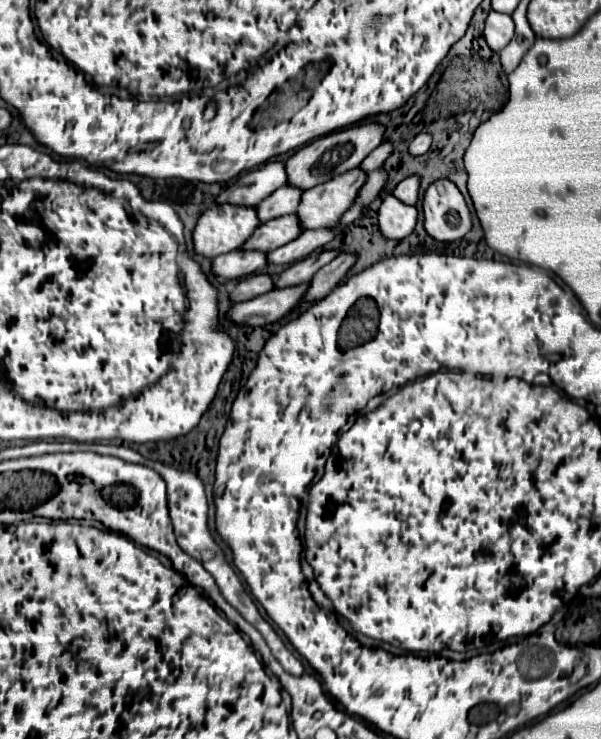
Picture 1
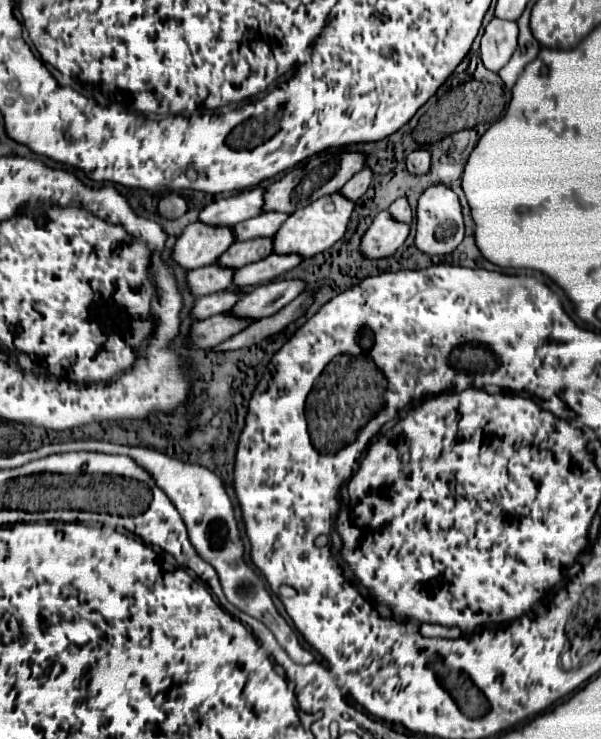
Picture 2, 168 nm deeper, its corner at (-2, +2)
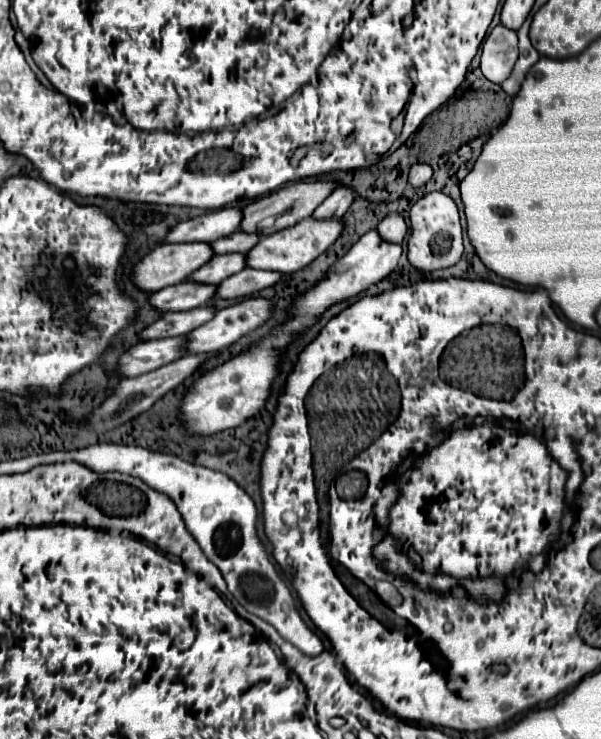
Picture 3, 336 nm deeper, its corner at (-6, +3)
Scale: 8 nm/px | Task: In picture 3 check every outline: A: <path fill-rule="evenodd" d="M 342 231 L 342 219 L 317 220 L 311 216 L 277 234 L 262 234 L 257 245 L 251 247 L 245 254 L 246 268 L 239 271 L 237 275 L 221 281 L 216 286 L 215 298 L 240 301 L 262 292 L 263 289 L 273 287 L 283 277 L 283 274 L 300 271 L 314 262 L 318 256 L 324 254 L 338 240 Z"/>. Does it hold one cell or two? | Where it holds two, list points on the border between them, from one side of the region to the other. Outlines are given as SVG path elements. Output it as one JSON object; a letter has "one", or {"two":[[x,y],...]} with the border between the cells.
{"A":{"two":[[246,268],[273,270],[282,274]]}}

